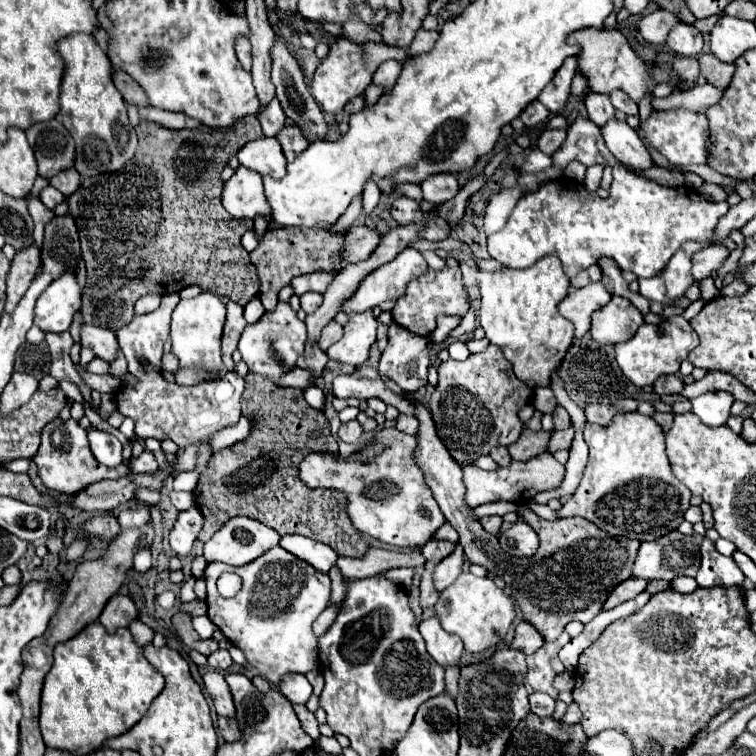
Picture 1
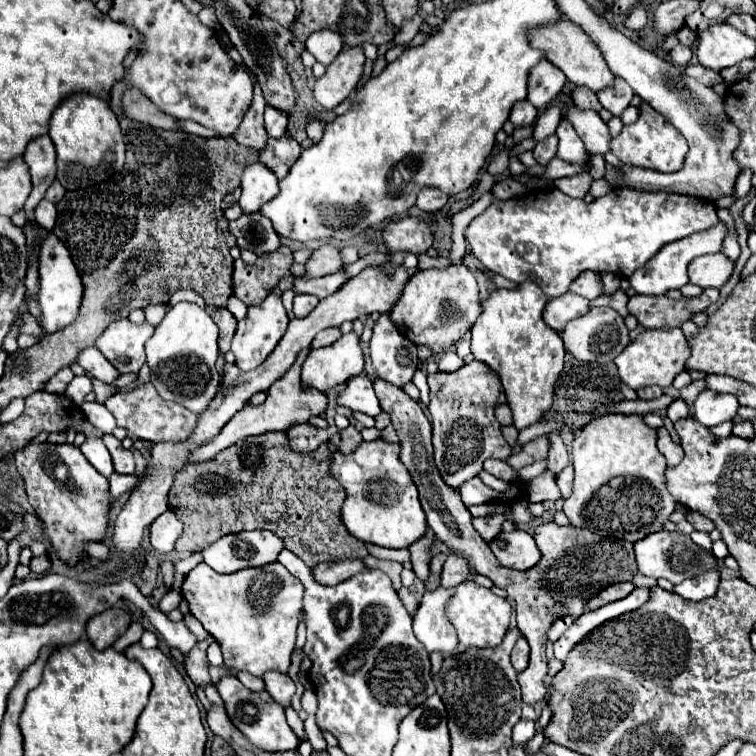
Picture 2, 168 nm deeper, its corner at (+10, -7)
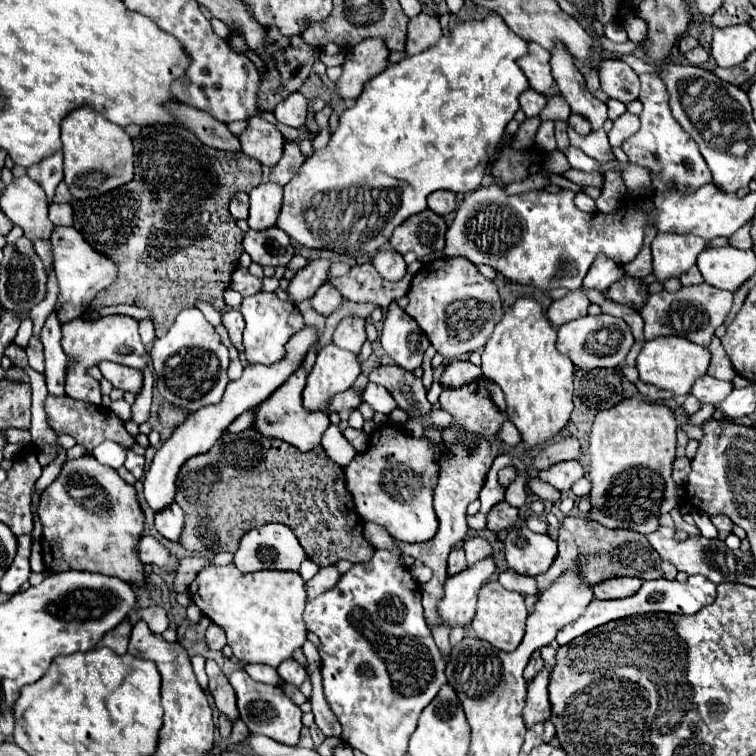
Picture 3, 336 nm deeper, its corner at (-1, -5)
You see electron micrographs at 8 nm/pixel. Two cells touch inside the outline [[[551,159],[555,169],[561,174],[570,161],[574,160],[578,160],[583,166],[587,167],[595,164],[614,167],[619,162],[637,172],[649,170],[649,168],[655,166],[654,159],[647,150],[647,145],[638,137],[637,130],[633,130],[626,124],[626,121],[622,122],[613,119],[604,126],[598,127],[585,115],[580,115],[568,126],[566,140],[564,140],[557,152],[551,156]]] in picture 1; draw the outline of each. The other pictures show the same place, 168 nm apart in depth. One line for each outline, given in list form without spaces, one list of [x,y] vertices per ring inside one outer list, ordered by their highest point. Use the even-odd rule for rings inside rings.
[[[580,115],[572,124],[567,128],[567,138],[562,143],[562,146],[558,148],[557,152],[551,156],[552,164],[555,166],[561,174],[570,161],[578,160],[583,166],[594,166],[599,164],[600,166],[614,167],[617,163],[616,157],[611,154],[610,150],[606,146],[602,131],[600,127],[596,126],[594,122],[587,119],[585,115]]]
[[[613,119],[600,127],[608,150],[616,157],[616,161],[625,164],[633,171],[641,172],[655,166],[647,145],[638,137],[637,130],[633,130],[626,121]]]

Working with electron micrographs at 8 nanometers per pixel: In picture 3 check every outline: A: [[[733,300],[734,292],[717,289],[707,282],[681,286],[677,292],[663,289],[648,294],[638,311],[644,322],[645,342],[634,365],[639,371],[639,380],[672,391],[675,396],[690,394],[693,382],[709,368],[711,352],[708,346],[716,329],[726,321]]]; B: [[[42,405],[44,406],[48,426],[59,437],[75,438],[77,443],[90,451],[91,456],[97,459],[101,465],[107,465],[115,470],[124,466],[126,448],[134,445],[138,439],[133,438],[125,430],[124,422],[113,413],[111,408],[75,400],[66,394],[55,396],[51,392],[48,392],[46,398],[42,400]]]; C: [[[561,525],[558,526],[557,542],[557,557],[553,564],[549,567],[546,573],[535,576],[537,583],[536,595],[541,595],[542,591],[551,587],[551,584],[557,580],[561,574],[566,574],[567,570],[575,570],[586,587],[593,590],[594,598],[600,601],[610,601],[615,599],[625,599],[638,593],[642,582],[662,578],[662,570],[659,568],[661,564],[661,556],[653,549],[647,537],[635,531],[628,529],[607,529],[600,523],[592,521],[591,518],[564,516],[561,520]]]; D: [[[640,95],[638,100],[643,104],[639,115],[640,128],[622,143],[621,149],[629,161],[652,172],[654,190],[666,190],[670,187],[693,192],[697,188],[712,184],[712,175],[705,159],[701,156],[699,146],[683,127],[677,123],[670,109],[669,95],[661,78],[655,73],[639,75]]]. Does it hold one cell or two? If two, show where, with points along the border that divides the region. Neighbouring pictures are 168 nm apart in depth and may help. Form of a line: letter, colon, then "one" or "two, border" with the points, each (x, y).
A: two, border (644, 340), (656, 335), (672, 334), (688, 338), (707, 348)
B: two, border (126, 447), (114, 440), (107, 439), (90, 451)
C: two, border (641, 582), (634, 576), (617, 576), (597, 582), (591, 587)
D: one

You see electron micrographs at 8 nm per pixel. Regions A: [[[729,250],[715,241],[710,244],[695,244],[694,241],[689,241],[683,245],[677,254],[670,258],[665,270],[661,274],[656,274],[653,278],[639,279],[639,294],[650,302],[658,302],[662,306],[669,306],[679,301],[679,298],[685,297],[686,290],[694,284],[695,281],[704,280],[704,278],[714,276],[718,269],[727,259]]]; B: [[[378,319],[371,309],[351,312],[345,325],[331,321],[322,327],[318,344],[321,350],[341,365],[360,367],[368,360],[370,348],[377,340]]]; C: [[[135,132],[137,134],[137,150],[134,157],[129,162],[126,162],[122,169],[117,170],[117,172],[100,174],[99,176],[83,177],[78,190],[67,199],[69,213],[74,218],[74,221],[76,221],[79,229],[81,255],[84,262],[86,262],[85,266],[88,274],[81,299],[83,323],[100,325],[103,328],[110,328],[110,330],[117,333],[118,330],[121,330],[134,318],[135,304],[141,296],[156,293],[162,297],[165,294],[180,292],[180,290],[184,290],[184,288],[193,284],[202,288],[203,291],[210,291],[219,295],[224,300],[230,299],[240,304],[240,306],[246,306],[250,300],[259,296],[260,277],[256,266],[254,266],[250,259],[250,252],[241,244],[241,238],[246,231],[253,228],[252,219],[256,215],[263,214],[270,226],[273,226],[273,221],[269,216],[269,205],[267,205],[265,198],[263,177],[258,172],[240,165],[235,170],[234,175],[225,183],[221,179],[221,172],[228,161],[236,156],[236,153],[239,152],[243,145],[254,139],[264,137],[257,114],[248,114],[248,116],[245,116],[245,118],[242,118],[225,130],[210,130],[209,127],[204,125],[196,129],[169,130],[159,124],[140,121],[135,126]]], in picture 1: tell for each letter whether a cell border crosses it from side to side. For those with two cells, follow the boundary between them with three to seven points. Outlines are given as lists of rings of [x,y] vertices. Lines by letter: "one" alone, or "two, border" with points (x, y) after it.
A: two, border (706, 245), (698, 249), (690, 257), (690, 273), (695, 280)
B: two, border (343, 325), (342, 335), (325, 353)
C: two, border (225, 183), (220, 192), (220, 201), (223, 207), (235, 218), (247, 217), (251, 219)

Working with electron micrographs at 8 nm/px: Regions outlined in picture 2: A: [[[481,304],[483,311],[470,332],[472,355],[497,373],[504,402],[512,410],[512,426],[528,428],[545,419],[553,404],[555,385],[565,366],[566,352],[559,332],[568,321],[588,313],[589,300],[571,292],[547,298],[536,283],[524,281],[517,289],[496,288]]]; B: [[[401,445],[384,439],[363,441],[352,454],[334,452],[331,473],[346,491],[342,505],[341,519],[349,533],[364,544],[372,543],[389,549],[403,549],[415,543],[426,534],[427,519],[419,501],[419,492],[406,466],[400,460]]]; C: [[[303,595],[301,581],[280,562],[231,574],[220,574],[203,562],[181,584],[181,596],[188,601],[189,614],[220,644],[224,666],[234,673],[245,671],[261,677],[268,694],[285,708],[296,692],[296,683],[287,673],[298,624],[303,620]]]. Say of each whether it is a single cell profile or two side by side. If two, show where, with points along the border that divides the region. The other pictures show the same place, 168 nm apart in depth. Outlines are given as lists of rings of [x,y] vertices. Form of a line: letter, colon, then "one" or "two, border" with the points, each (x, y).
A: two, border (549, 298), (543, 306), (542, 317), (550, 327), (558, 332)
B: one
C: two, border (286, 674), (272, 669), (268, 670), (261, 678)

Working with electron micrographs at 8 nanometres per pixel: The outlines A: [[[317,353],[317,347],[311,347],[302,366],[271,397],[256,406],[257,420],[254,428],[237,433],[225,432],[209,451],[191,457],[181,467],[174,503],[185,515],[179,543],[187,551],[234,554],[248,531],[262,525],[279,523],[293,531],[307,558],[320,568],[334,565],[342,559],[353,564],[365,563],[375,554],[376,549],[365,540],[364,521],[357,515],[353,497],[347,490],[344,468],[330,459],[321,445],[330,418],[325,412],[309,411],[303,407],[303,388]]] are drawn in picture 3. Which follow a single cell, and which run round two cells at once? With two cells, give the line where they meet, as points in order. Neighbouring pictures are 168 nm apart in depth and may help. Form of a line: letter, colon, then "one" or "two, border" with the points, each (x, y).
A: two, border (253, 428), (265, 436), (289, 442), (301, 451), (320, 445)

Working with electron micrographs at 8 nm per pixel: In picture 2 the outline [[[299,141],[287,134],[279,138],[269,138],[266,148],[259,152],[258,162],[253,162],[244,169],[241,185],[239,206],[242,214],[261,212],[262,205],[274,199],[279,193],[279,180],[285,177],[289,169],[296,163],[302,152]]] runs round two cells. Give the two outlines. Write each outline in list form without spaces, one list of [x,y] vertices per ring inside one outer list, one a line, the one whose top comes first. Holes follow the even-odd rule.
[[[287,134],[279,138],[269,138],[266,148],[259,152],[258,162],[276,174],[281,180],[296,163],[302,152],[299,141]]]
[[[253,162],[244,169],[239,206],[242,214],[261,212],[262,205],[274,199],[279,193],[276,174],[259,162]]]

